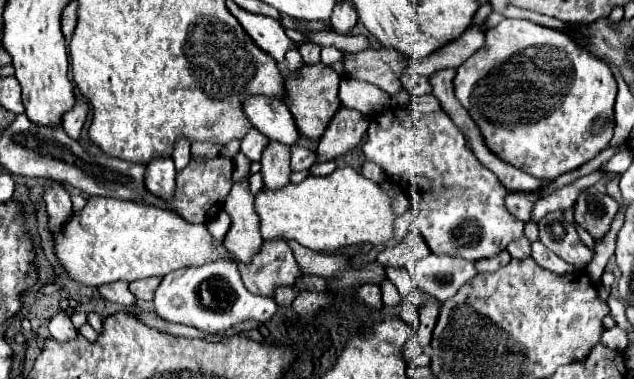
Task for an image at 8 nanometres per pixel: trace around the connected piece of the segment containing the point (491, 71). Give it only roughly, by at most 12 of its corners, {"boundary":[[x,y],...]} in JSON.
{"boundary":[[503,20],[457,68],[485,146],[539,180],[595,158],[617,82]]}

